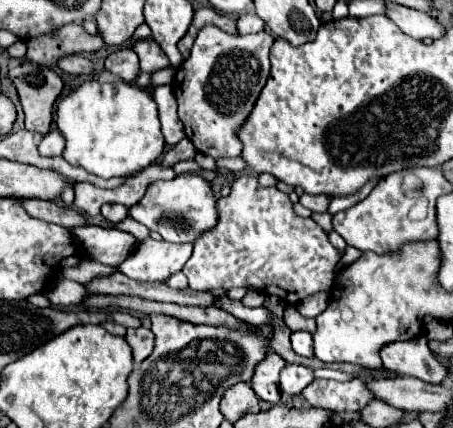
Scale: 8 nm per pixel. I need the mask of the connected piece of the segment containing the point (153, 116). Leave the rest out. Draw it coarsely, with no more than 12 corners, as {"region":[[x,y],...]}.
{"region":[[89,80],[57,100],[39,154],[101,178],[165,148],[155,100]]}

